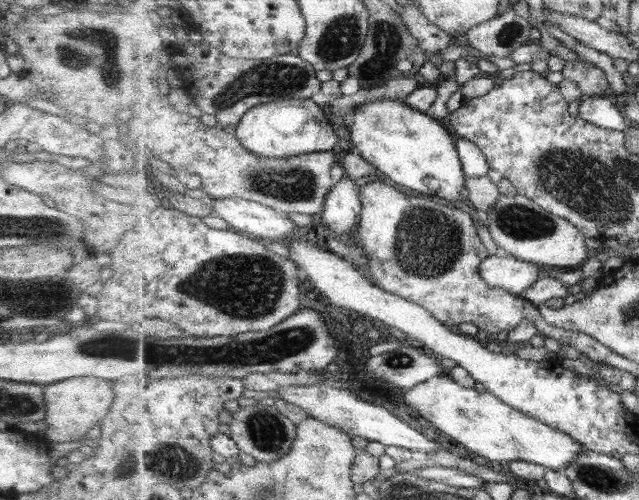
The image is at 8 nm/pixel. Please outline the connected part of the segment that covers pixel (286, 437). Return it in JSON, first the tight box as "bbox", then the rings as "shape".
{"bbox":[230,400,297,463],"shape":[[[264,400],[256,406],[238,407],[231,415],[230,438],[237,441],[241,453],[250,455],[256,463],[274,463],[292,450],[297,439],[297,424],[280,412],[274,402]]]}

